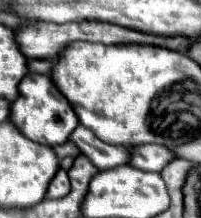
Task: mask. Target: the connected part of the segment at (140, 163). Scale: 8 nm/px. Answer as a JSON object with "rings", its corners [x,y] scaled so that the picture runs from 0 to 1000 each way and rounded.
{"rings":[[[726,661],[726,670],[677,670],[647,679],[657,697],[657,761],[697,780],[746,780],[746,789],[796,789],[826,743],[856,743],[876,725],[866,688],[846,670],[806,661]]]}

